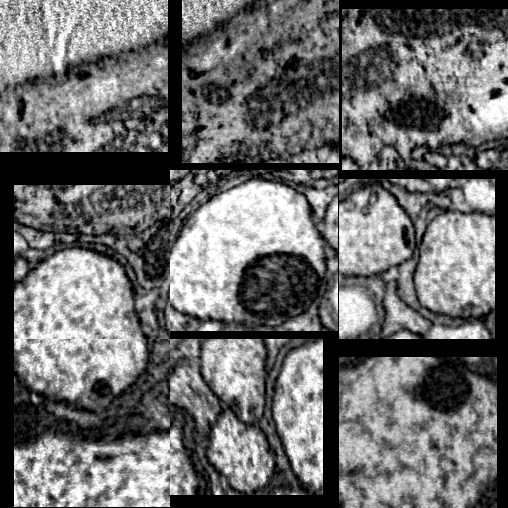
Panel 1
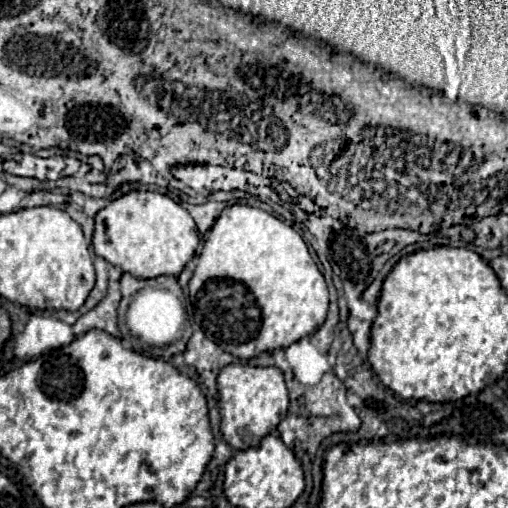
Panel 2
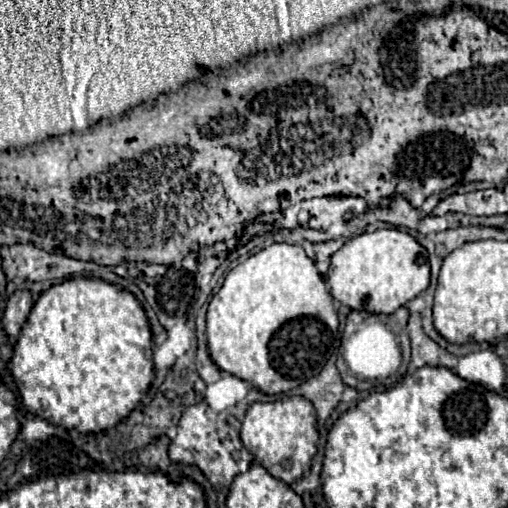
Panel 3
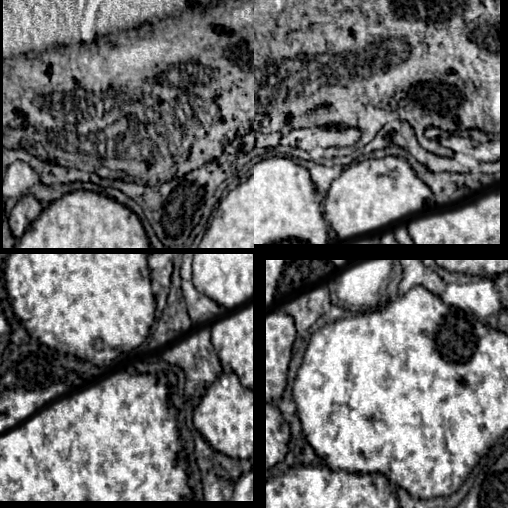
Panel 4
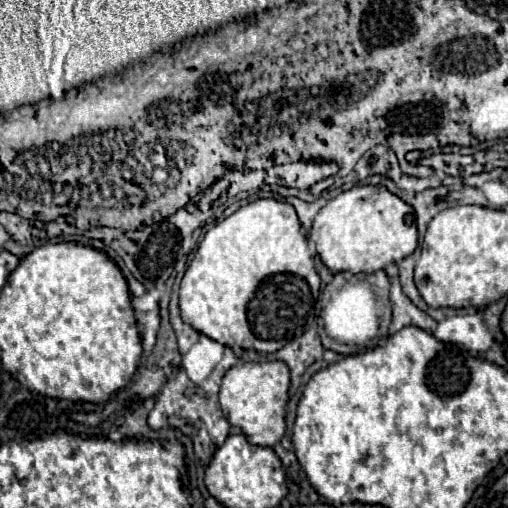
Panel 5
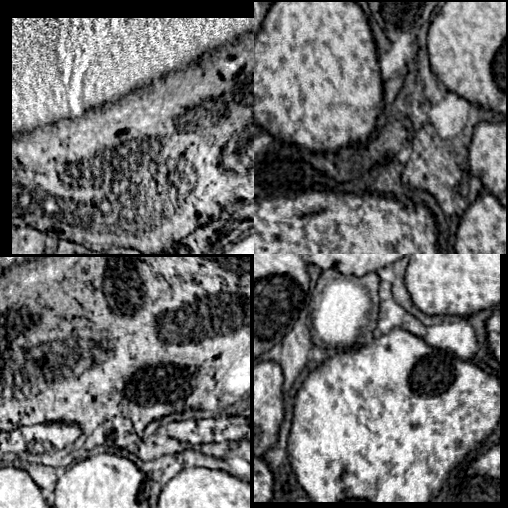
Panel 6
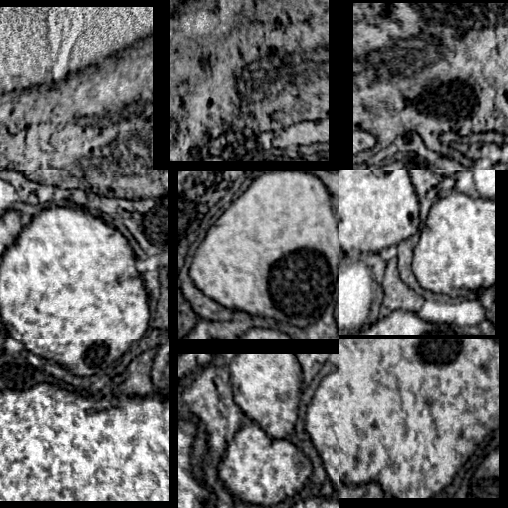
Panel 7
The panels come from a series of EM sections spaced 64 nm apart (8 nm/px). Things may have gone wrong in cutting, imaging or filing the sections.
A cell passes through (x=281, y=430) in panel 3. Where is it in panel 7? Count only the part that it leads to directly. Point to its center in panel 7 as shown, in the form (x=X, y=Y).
(x=267, y=379)

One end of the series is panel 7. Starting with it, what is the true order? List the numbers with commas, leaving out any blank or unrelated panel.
7, 1, 4, 5, 2, 6, 3

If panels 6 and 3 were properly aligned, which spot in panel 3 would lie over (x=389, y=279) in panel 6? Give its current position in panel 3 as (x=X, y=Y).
(x=419, y=308)

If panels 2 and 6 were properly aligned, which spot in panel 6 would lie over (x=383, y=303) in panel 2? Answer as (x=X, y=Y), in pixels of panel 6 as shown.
(x=371, y=44)

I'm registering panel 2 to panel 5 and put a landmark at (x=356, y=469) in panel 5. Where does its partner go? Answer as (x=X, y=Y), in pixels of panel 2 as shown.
(x=151, y=469)

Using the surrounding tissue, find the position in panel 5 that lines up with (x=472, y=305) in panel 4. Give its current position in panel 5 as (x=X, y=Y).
(x=464, y=335)

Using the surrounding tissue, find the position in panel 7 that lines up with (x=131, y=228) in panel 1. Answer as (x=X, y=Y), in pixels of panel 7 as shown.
(x=127, y=201)

